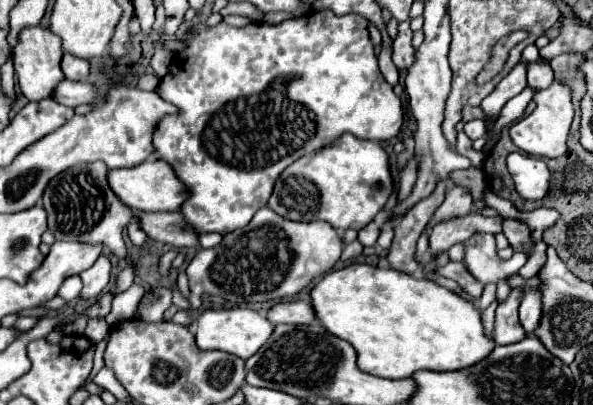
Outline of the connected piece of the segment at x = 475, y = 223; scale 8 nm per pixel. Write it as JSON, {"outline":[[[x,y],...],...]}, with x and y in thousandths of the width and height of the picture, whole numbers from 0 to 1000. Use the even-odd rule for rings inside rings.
{"outline":[[[789,526],[782,536],[766,536],[762,546],[742,546],[725,570],[725,615],[742,625],[762,605],[803,580],[803,575],[843,575],[847,536],[816,536],[806,526]]]}

